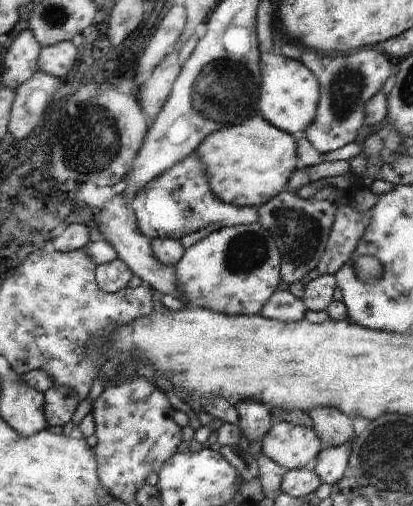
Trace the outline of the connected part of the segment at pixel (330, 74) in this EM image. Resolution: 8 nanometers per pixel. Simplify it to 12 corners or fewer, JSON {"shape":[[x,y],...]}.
{"shape":[[382,52],[298,56],[322,82],[304,130],[320,154],[356,140],[388,76]]}

